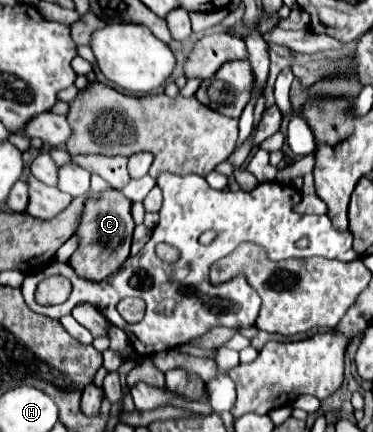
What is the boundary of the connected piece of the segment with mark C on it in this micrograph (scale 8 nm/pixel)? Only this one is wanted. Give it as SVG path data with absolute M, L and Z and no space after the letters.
M105 191L101 199L85 201L85 215L81 217L81 227L77 229L81 241L77 251L71 255L69 265L75 273L89 281L103 281L107 275L117 271L121 263L129 257L131 235L133 235L133 219L131 219L131 201L121 195L121 191Z

